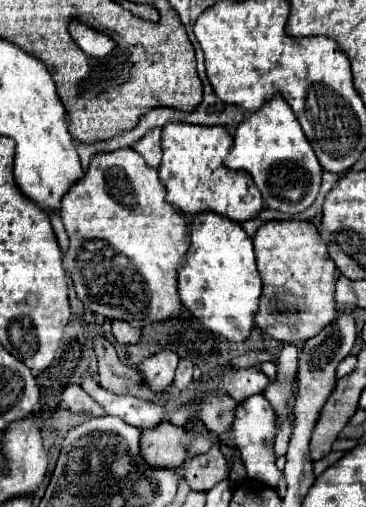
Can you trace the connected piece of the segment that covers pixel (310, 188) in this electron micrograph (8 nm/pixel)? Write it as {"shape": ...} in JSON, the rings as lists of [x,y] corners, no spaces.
{"shape":[[[275,95],[259,111],[251,113],[235,131],[235,143],[225,159],[225,167],[247,171],[261,191],[265,205],[281,213],[301,213],[313,205],[323,167],[319,165],[313,147],[307,143],[299,121],[281,95]]]}

